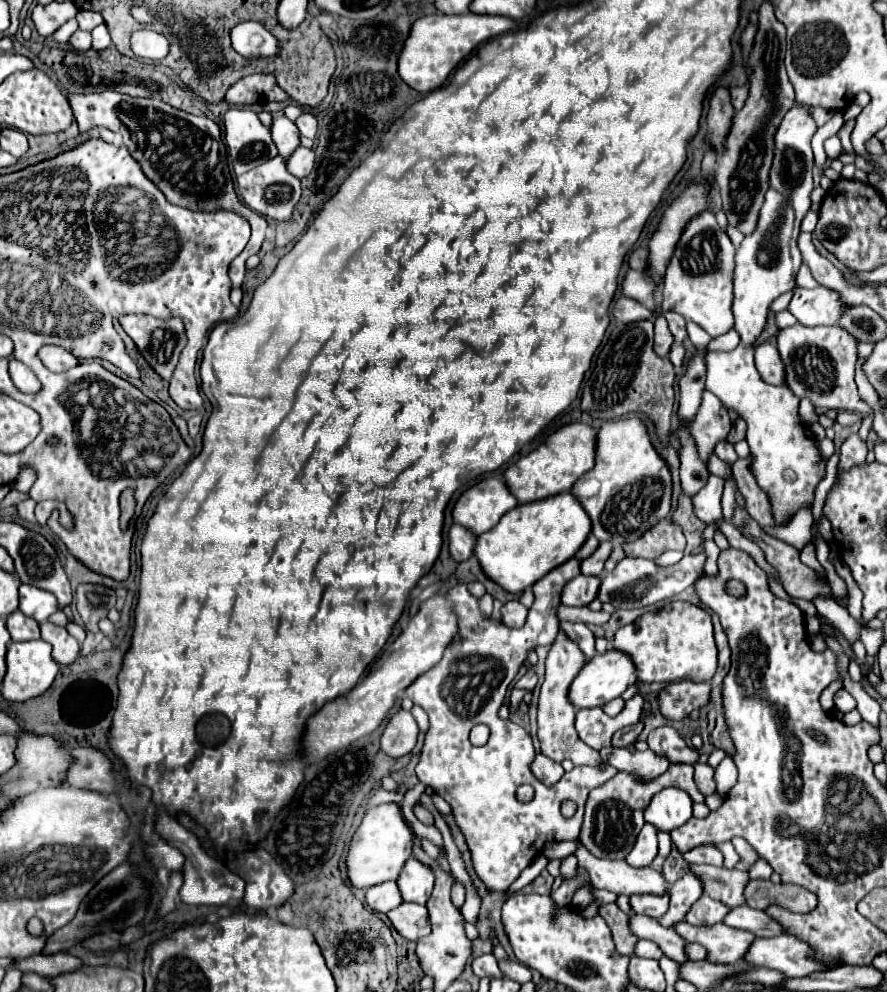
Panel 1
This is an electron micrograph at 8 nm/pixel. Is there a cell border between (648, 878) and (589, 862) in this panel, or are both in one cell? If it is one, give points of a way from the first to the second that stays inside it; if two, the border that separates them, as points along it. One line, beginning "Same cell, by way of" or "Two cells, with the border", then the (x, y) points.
Same cell, by way of (618, 877)

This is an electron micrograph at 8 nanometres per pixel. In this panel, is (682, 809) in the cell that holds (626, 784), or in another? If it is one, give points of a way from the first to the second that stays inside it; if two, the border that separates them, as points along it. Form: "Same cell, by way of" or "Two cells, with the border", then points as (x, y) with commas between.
Two cells, with the border (645, 824), (644, 809), (650, 804), (654, 795), (668, 787), (683, 789), (690, 795), (693, 802)

